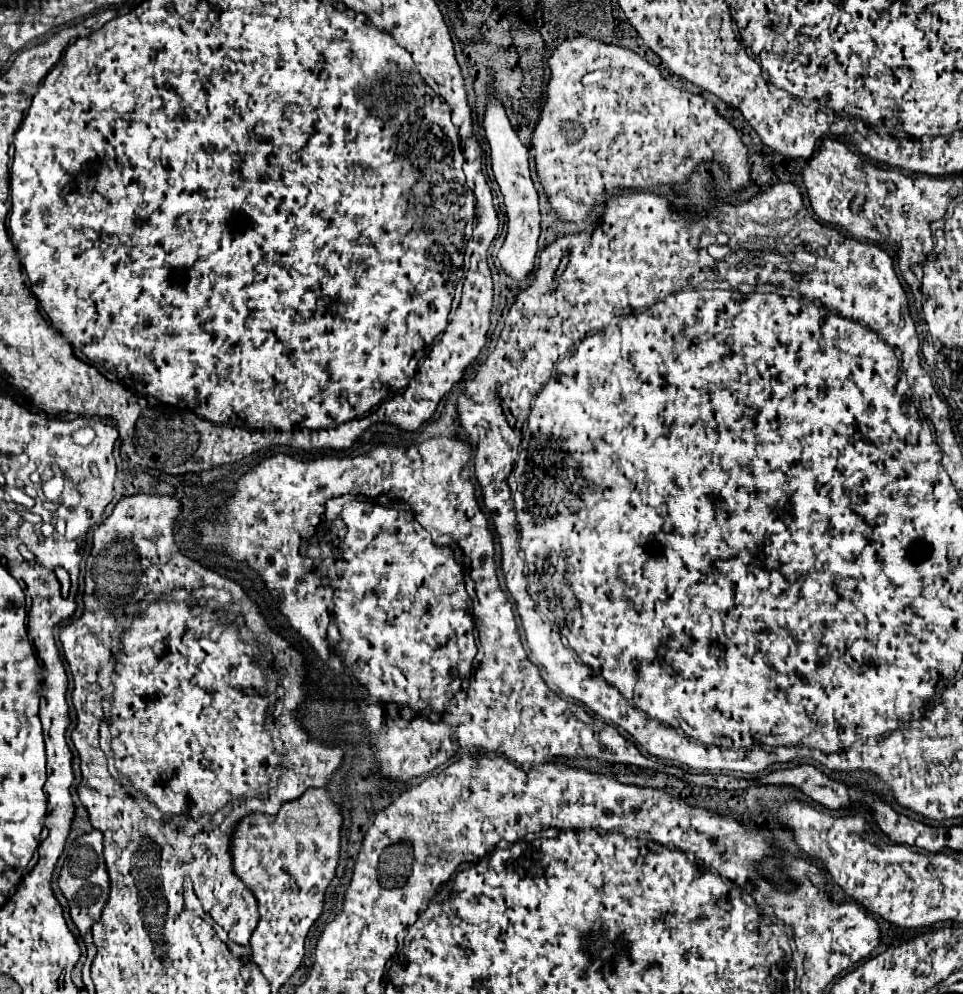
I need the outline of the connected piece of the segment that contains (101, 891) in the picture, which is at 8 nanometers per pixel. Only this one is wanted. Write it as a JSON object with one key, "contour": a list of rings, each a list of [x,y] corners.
{"contour":[[[91,830],[71,844],[69,856],[67,856],[67,860],[61,868],[61,874],[59,874],[59,886],[65,894],[65,898],[69,900],[71,918],[85,940],[87,960],[83,964],[83,976],[91,978],[89,970],[91,970],[91,962],[95,958],[95,944],[91,940],[91,926],[101,918],[101,912],[103,912],[103,908],[109,900],[109,892],[111,892],[111,880],[107,878],[107,866],[103,862],[103,832]]]}

